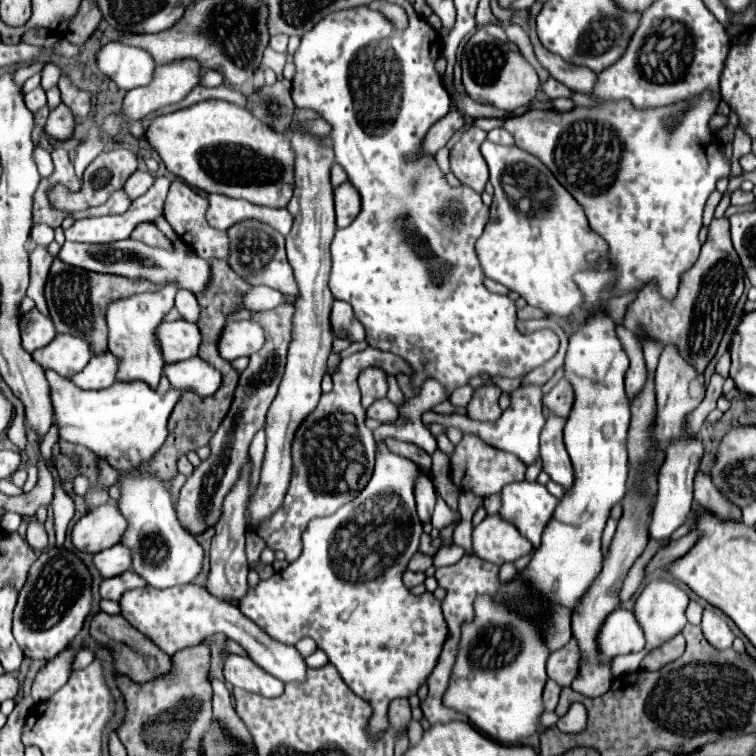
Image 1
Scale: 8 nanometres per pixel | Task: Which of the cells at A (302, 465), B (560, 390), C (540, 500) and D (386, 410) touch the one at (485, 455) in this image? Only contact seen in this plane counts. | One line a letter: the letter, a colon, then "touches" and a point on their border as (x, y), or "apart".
A: apart
B: apart
C: touches (510, 482)
D: apart

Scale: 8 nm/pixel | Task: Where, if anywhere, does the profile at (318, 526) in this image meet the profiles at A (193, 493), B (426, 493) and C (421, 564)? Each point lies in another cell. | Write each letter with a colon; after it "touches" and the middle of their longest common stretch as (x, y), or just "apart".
A: apart
B: touches (414, 499)
C: touches (410, 560)

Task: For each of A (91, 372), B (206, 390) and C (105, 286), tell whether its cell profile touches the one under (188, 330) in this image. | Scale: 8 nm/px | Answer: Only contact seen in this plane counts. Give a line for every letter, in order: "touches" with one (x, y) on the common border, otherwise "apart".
A: apart
B: touches (181, 360)
C: apart

